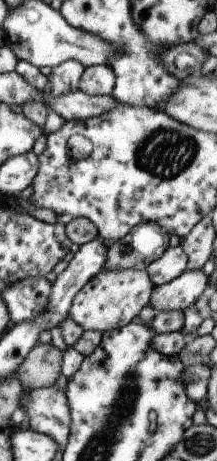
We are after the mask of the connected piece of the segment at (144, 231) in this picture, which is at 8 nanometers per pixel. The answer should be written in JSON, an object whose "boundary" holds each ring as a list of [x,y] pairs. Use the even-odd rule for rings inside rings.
{"boundary":[[[142,222],[107,248],[103,267],[109,270],[144,270],[168,246],[169,235],[158,224]]]}

